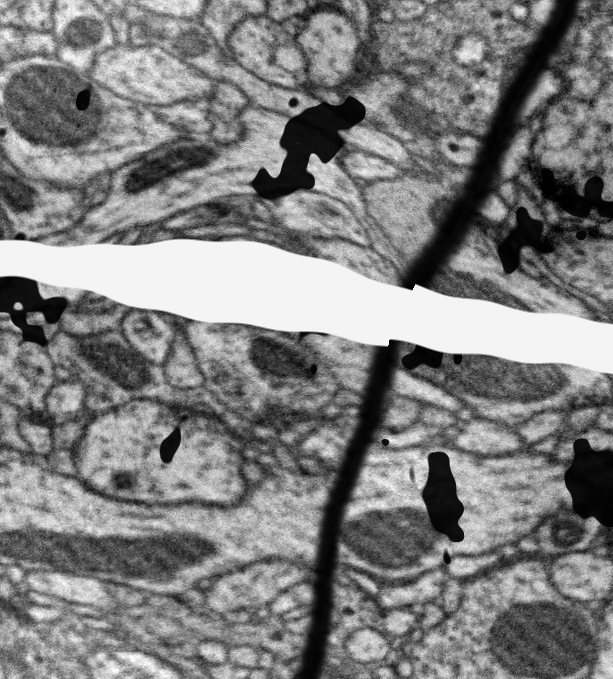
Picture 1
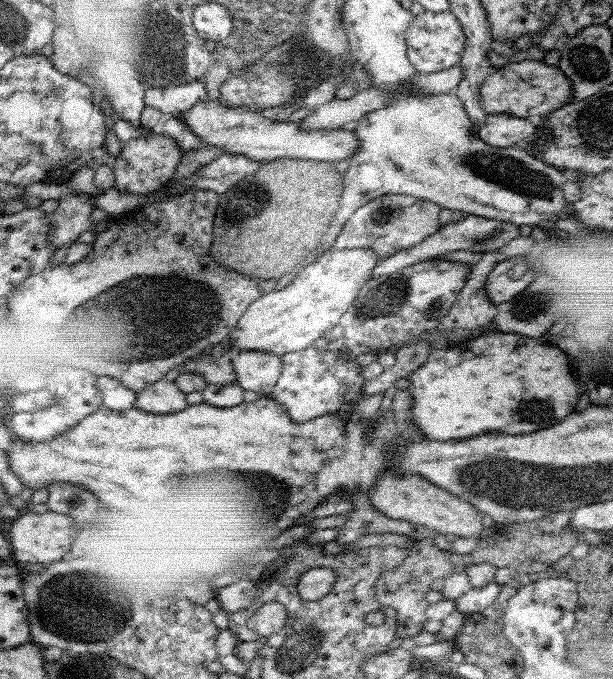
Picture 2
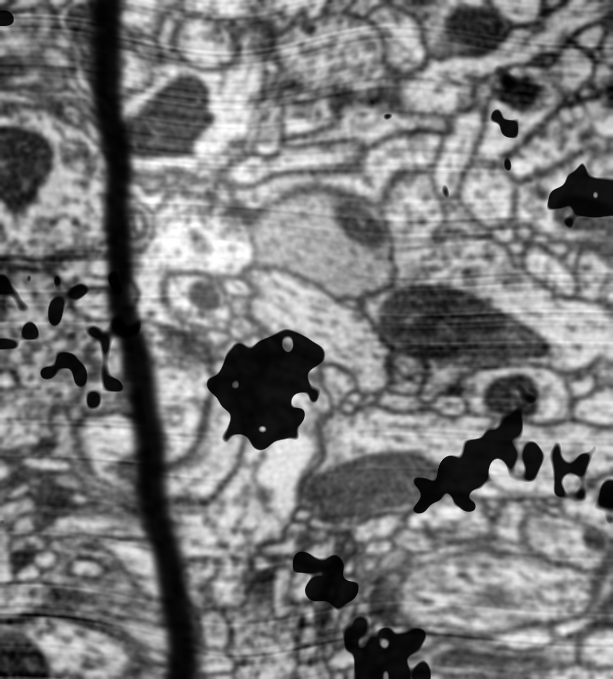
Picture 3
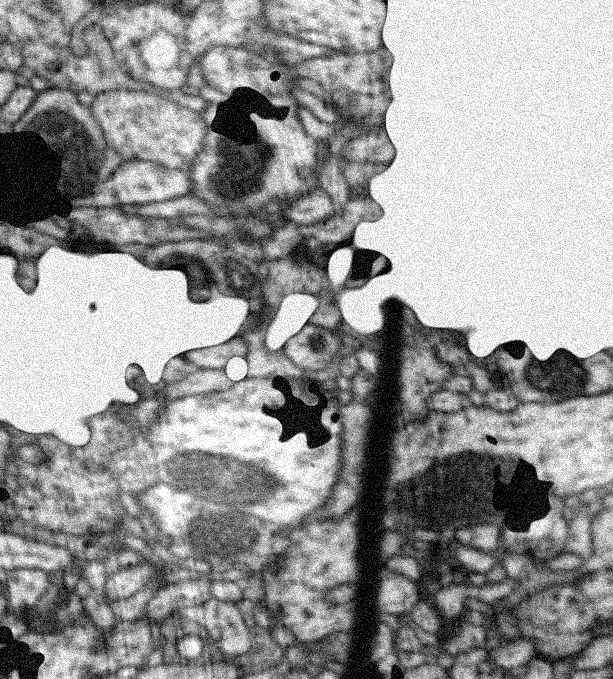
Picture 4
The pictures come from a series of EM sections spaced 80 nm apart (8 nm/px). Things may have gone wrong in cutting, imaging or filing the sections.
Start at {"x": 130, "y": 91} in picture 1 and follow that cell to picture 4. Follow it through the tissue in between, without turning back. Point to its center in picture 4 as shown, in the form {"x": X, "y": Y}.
{"x": 141, "y": 125}

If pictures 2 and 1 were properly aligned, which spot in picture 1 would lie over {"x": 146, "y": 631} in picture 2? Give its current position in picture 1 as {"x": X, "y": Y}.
{"x": 481, "y": 658}

